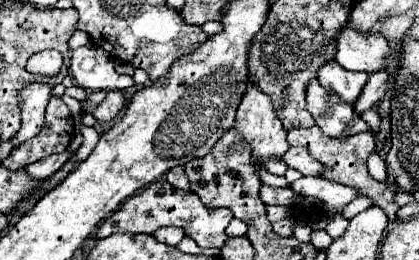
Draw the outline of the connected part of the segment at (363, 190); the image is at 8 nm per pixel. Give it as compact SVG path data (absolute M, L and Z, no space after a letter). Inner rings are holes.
M316 125L314 127L308 127L308 129L292 129L288 133L288 143L290 145L304 145L308 147L310 155L314 159L318 159L324 167L324 171L320 173L322 179L328 179L328 181L334 181L334 183L340 183L340 185L346 185L346 187L352 187L358 191L358 195L364 195L364 197L370 197L372 199L372 205L374 207L380 207L390 221L396 219L396 211L398 211L398 205L394 203L394 193L384 185L384 183L378 183L370 177L368 173L368 167L366 167L366 159L370 157L370 153L374 151L374 137L370 131L364 131L364 133L358 133L354 137L348 137L348 139L332 139L328 135L324 135Z

